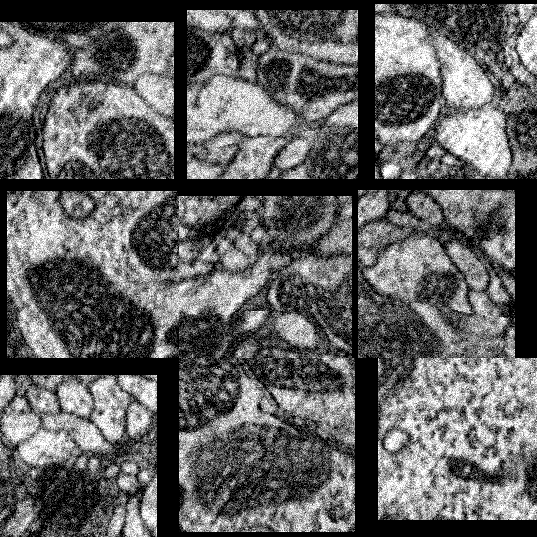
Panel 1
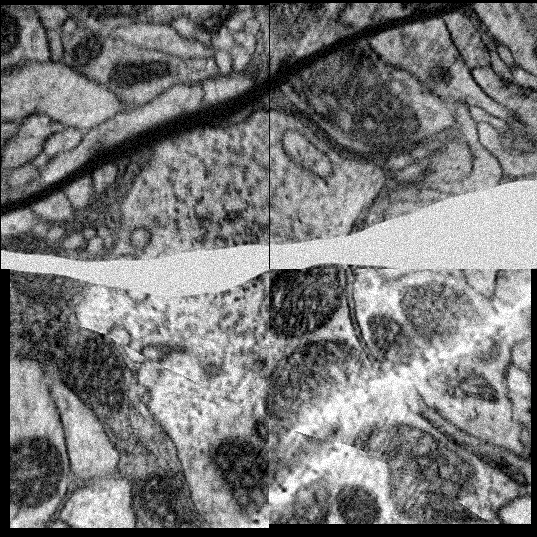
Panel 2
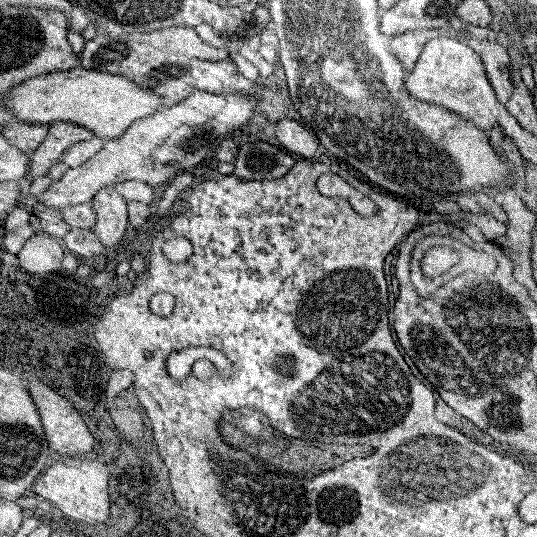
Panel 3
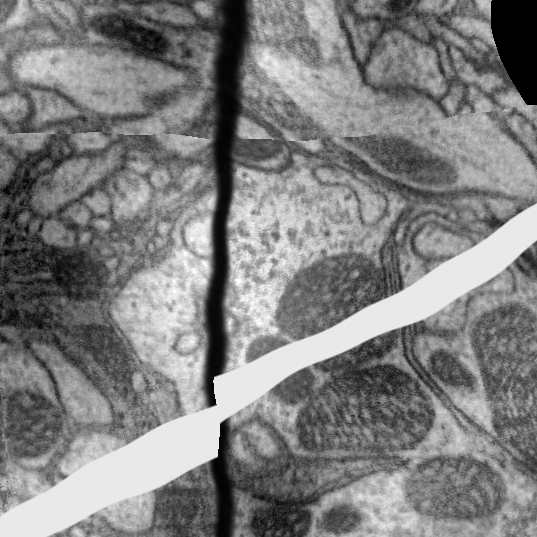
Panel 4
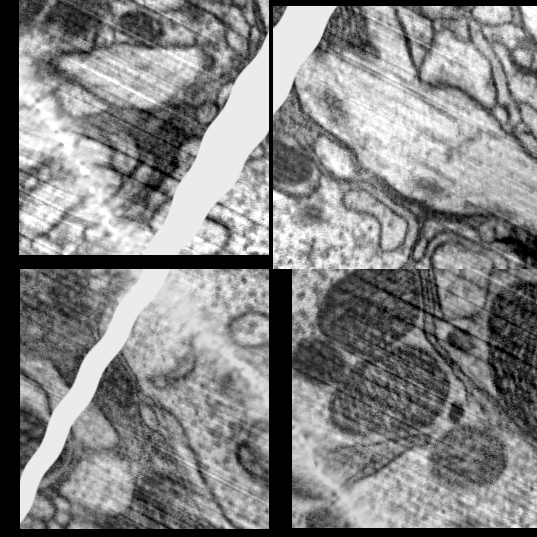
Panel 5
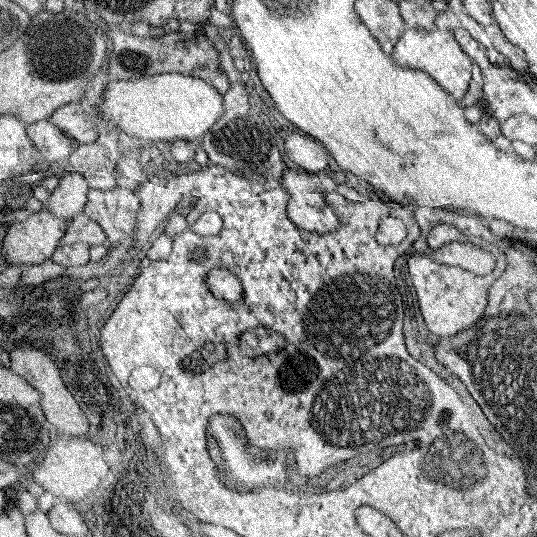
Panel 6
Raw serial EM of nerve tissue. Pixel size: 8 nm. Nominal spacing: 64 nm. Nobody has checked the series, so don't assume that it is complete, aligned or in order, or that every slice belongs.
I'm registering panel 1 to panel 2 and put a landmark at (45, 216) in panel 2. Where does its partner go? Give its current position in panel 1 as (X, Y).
(76, 448)

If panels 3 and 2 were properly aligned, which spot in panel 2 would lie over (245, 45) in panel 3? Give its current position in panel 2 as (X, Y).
(222, 35)

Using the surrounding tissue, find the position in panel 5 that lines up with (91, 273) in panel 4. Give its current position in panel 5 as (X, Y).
(83, 291)

